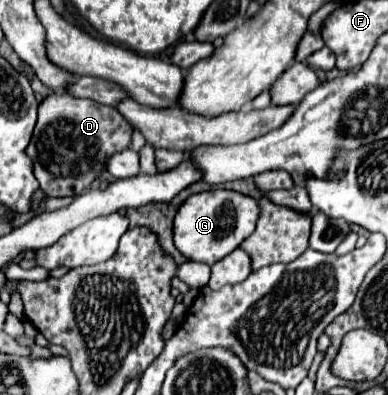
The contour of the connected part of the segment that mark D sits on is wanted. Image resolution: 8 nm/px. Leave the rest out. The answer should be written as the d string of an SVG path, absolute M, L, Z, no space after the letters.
M52 93L38 107L38 123L26 155L32 159L34 175L48 197L78 197L106 171L106 159L128 149L130 141L132 125L114 107Z

